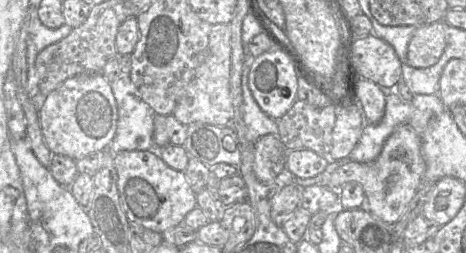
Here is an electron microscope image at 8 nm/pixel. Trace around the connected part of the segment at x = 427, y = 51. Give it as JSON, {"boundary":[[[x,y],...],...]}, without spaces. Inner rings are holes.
{"boundary":[[[444,20],[417,28],[408,44],[406,62],[417,69],[436,64],[446,47],[447,24]]]}

